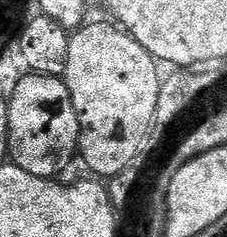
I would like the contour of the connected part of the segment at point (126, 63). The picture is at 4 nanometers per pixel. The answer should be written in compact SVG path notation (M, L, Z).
M92 22L72 31L63 80L67 84L67 92L71 92L71 104L75 104L81 129L80 161L85 161L86 168L93 173L90 175L108 180L123 172L123 168L127 168L127 164L131 164L135 156L141 153L141 145L148 138L149 129L154 126L163 74L157 71L157 59L151 57L147 48L143 48L143 44L136 42L120 25Z

